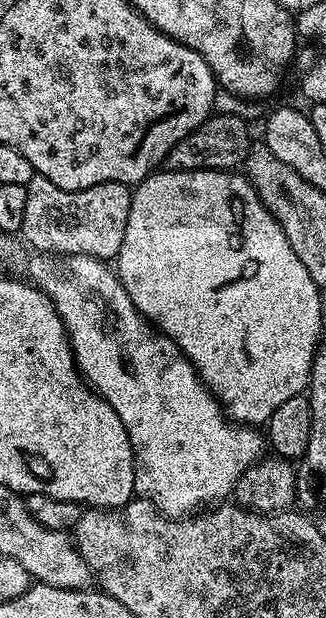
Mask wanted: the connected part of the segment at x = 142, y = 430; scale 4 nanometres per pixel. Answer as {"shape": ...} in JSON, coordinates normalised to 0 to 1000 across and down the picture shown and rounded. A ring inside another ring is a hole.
{"shape":[[[104,413],[80,429],[80,442],[89,460],[138,474],[172,497],[215,544],[227,586],[255,617],[331,652],[368,675],[368,684],[380,684],[380,697],[405,717],[414,799],[463,811],[500,837],[525,840],[567,840],[702,806],[736,769],[807,738],[807,702],[788,693],[696,676],[690,662],[632,628],[552,561],[488,539],[423,505],[405,484],[393,484],[393,471],[380,471],[359,440],[328,424],[288,416]]]}

